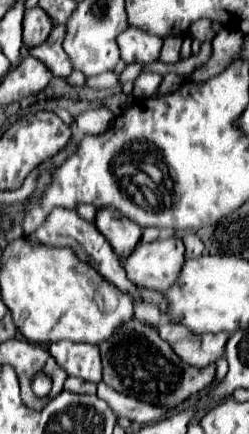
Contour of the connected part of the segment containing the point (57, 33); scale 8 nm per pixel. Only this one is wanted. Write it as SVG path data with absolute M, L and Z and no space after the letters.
M55 25L45 43L29 49L29 55L45 63L55 77L69 77L71 73L69 59L65 59L65 51L61 47L63 37L65 37L65 25Z

